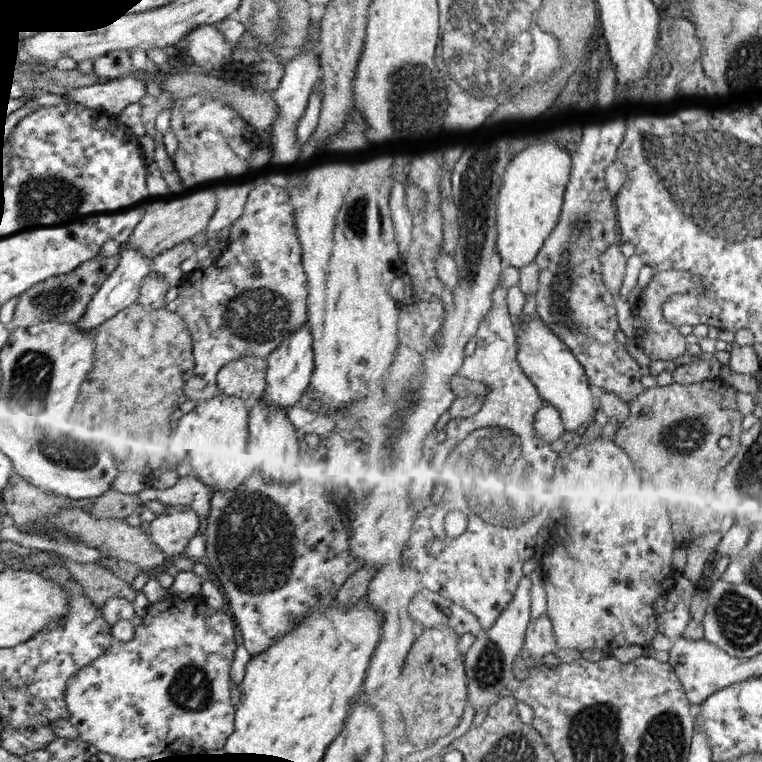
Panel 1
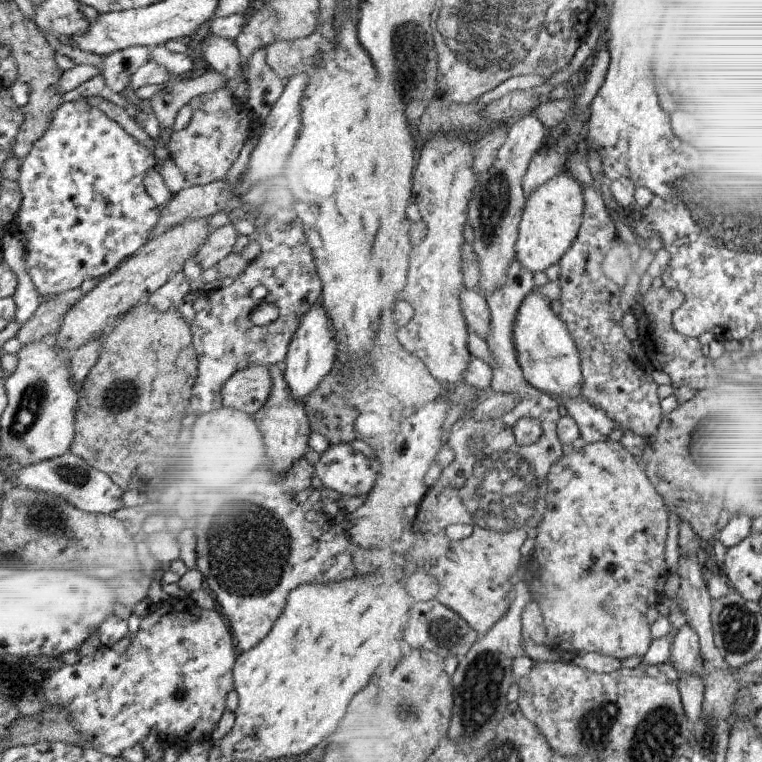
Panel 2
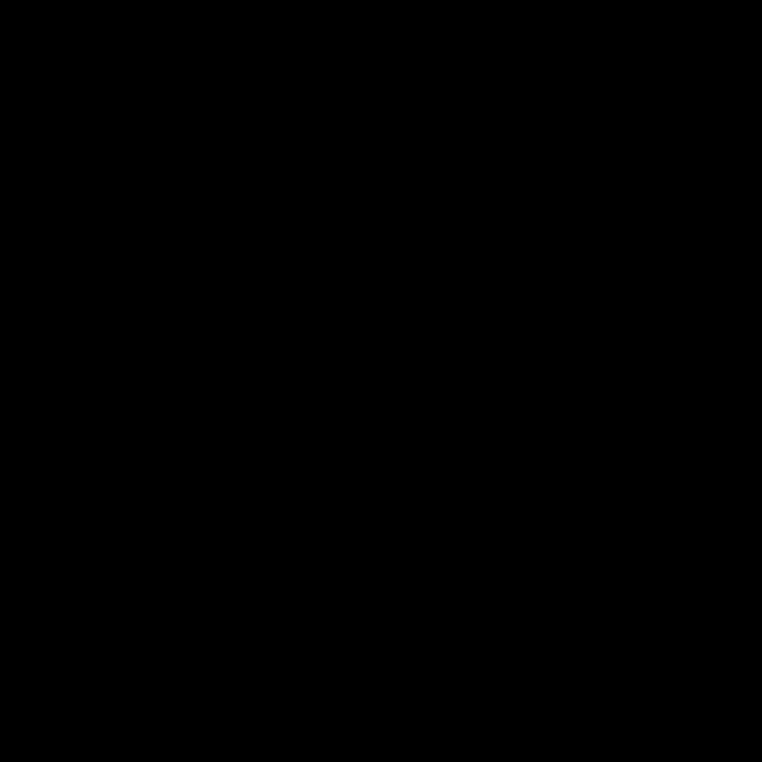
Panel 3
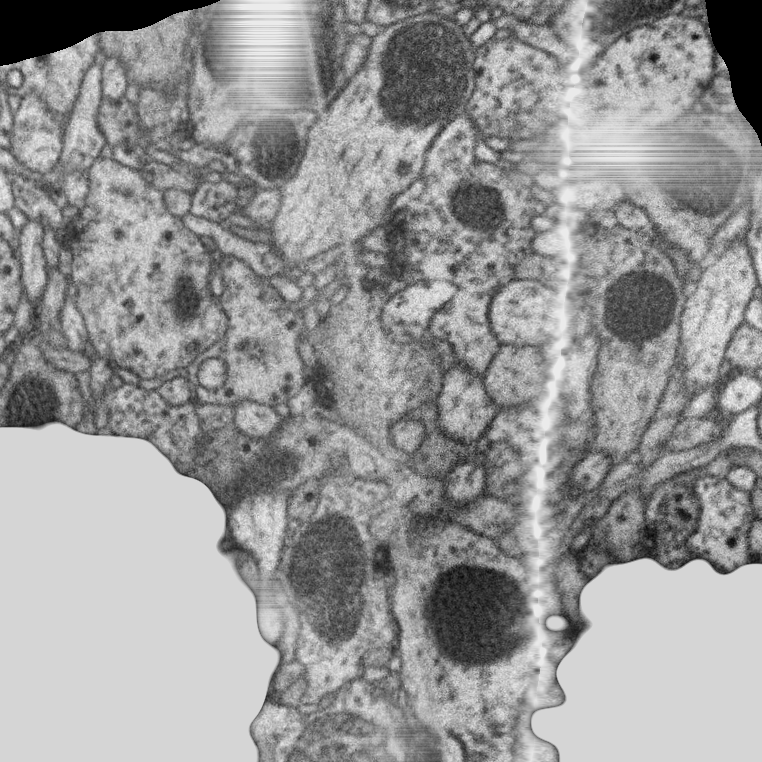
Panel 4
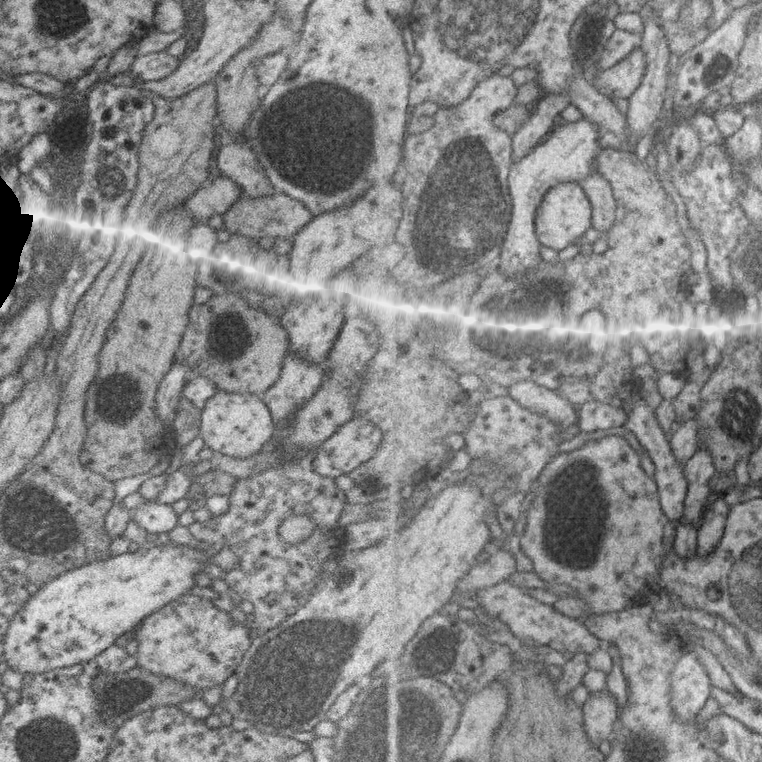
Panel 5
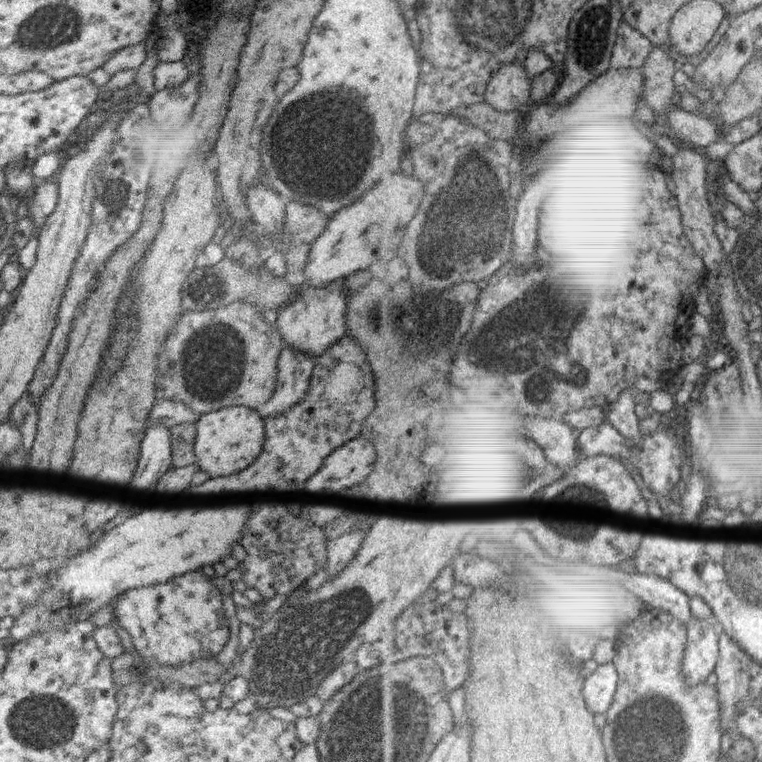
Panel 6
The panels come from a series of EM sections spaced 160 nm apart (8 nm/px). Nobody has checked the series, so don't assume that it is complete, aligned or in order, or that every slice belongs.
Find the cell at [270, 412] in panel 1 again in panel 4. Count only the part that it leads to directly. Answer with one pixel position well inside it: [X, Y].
[465, 412]

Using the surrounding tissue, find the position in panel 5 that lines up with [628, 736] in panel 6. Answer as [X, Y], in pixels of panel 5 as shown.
[633, 746]

